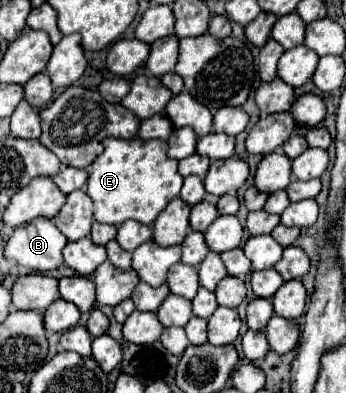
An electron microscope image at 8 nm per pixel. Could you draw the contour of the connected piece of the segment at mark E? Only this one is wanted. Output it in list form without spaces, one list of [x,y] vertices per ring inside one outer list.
[[[106,138],[104,152],[90,164],[86,194],[94,202],[94,218],[100,224],[120,226],[126,220],[152,224],[166,204],[180,194],[182,176],[178,174],[178,160],[166,156],[168,144],[164,140],[122,140]]]

